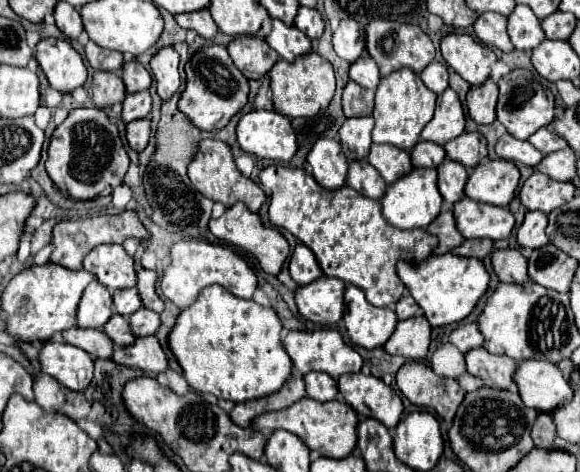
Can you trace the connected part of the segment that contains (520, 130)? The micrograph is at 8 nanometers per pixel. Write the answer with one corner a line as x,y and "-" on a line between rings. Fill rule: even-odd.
518,68
518,70
512,70
508,76
500,78
498,82
500,96
498,96
498,106
496,106
496,120
504,124
506,130
518,140
526,140
536,130
548,126
554,120
554,102
548,100
546,88
532,76
534,76
532,72

